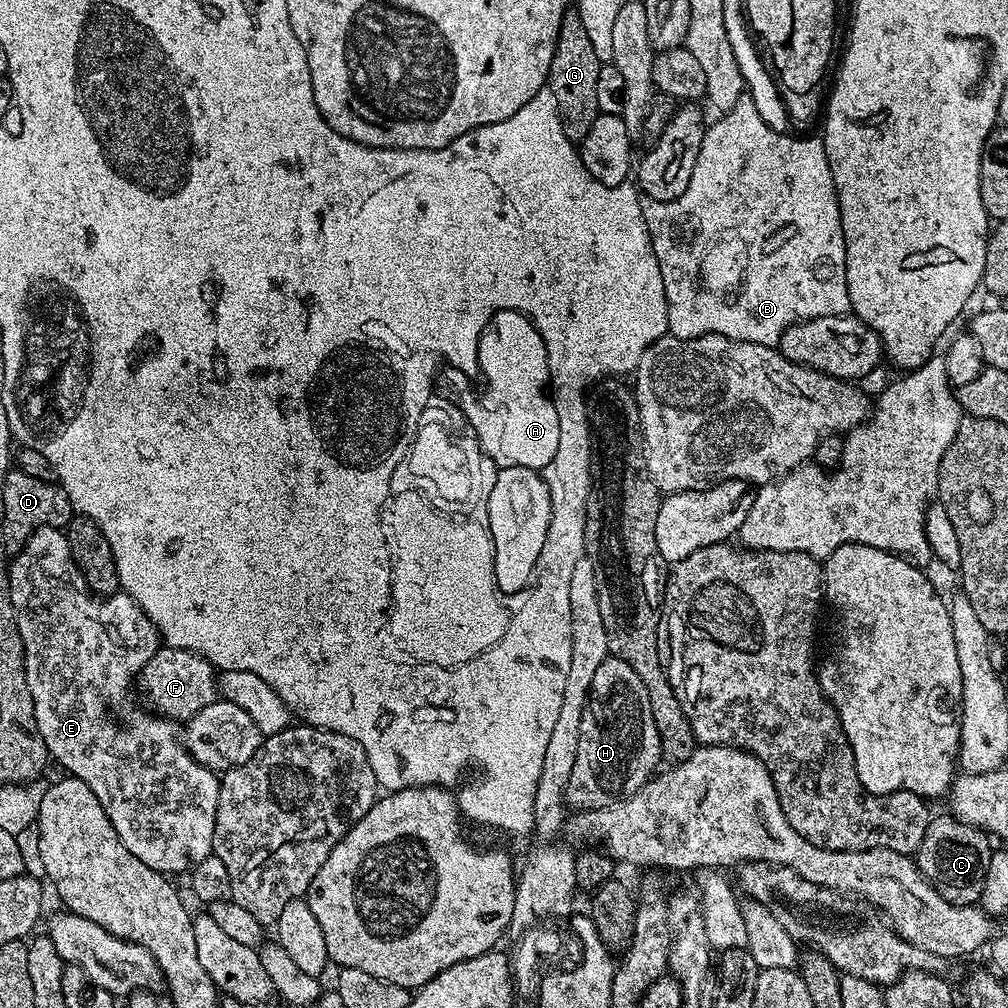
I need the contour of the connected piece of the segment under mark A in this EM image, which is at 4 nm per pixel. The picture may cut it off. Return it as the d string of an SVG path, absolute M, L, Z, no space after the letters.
M504 312L504 316L496 316L496 320L488 323L488 332L484 332L484 344L480 344L480 353L484 355L488 372L488 392L480 396L480 400L468 399L468 416L472 416L472 424L480 428L480 440L484 440L482 450L492 461L501 466L527 466L537 464L546 466L558 454L560 431L558 430L558 410L548 408L552 400L550 381L548 378L548 355L542 342L542 334L536 328L528 328L520 316L512 316L512 312Z

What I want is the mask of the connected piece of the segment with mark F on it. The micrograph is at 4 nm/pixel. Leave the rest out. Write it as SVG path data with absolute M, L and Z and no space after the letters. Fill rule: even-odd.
M162 646L142 666L138 677L138 692L148 699L147 707L155 715L163 716L173 722L187 722L198 714L198 710L206 710L218 698L218 672L206 658L194 654L190 650Z

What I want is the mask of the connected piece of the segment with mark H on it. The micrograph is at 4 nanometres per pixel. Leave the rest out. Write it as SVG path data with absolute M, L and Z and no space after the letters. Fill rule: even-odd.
M609 654L602 666L598 666L594 682L590 682L590 694L582 714L582 734L578 734L578 755L564 791L567 807L606 808L633 796L657 771L656 763L661 760L660 735L646 685L631 666Z

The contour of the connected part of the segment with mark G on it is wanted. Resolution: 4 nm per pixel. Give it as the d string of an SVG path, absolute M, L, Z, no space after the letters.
M570 10L562 18L562 26L558 30L558 42L554 46L554 58L548 71L547 91L556 103L556 114L562 122L562 134L573 142L586 138L594 118L601 115L598 106L598 70L602 63L593 33L589 25L582 22L579 11Z

